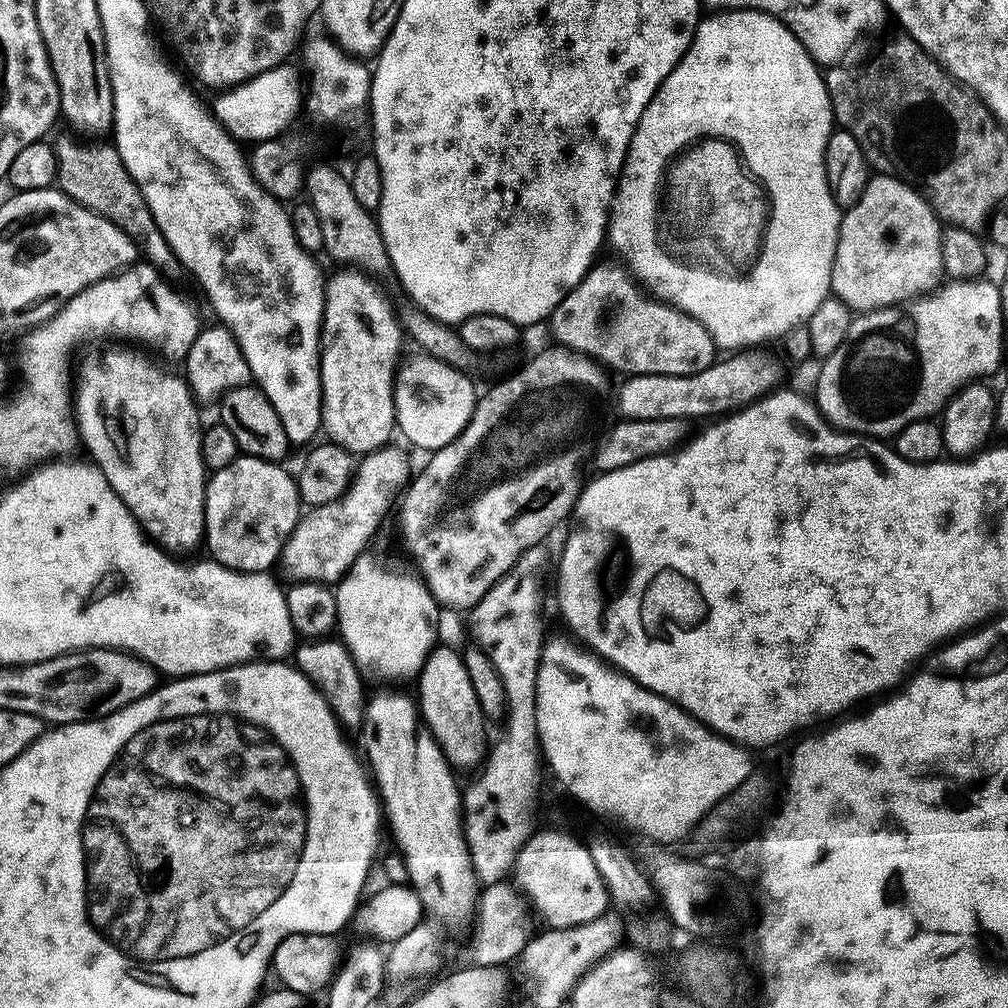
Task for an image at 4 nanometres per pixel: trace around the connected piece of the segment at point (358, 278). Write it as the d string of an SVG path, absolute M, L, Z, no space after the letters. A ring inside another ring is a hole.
M336 270L333 276L329 275L326 280L324 290L324 323L322 325L323 344L320 354L320 414L322 417L322 428L326 433L327 439L333 444L340 445L346 451L353 454L367 454L383 448L389 443L392 436L392 428L397 427L396 423L396 401L394 399L394 373L398 367L396 355L400 352L400 336L402 340L402 329L397 313L392 313L387 300L380 294L379 290L371 284L373 281L367 275L361 274L356 270Z

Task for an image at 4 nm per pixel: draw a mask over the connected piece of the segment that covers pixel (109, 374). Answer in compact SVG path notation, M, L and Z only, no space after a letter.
M108 352L101 360L96 360L93 364L88 364L84 368L84 377L79 377L78 389L74 394L74 411L76 414L76 426L80 434L83 447L88 447L91 463L99 468L101 474L110 482L110 486L122 498L122 502L132 511L132 516L140 527L144 529L149 540L160 545L165 552L169 554L178 554L176 552L192 552L196 547L201 547L205 539L204 534L204 489L206 487L206 469L202 462L200 453L200 433L201 424L196 411L198 406L192 399L188 391L188 385L179 375L170 376L166 372L159 372L154 365L143 360L140 356L131 356L128 352Z

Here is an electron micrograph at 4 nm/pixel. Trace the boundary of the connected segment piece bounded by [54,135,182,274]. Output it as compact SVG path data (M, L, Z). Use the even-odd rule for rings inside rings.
M71 135L68 136L62 137L54 144L60 191L81 204L83 208L106 217L114 226L118 226L136 242L139 255L157 272L169 274L168 272L181 271L180 259L174 254L170 242L166 242L146 198L140 193L139 186L121 162L115 147L108 143L98 148L85 148L82 144L75 144L71 140Z

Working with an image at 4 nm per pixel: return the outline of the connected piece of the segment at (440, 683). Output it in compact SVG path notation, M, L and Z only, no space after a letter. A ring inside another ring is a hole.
M433 647L418 677L418 711L453 769L483 765L490 748L490 739L484 729L486 721L480 709L478 694L474 694L474 686L470 686L470 674L466 674L463 655L452 648L440 647Z

